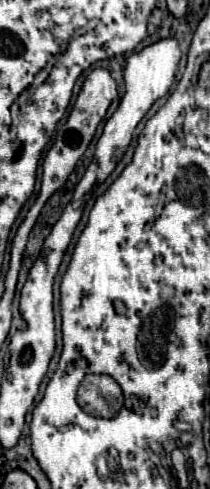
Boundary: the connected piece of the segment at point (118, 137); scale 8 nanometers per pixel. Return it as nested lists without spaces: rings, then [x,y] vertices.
[[[175,38],[161,40],[157,44],[151,44],[151,46],[143,48],[141,52],[129,56],[127,66],[125,66],[125,74],[123,74],[125,76],[125,96],[121,98],[121,104],[117,106],[115,114],[105,122],[103,134],[97,140],[95,160],[91,162],[91,166],[85,172],[85,176],[81,178],[81,182],[75,188],[75,196],[73,196],[75,202],[83,202],[83,196],[95,184],[103,182],[113,172],[113,168],[123,158],[125,150],[129,148],[137,124],[143,120],[143,116],[149,112],[149,108],[155,104],[155,100],[161,98],[161,96],[165,96],[167,90],[169,90],[169,86],[173,84],[175,72],[177,72],[177,66],[179,66],[179,58],[181,58],[181,52],[179,52],[179,46],[177,46]]]

